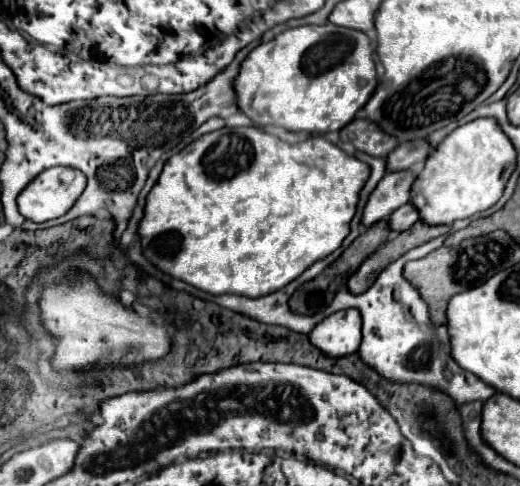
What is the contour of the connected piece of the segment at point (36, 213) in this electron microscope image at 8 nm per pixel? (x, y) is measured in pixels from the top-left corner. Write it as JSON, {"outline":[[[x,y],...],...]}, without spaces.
{"outline":[[[55,166],[55,168],[49,168],[45,172],[41,172],[27,188],[23,188],[23,192],[17,196],[17,206],[19,206],[19,214],[25,218],[25,220],[31,220],[31,222],[47,222],[47,220],[53,220],[53,218],[59,218],[63,216],[73,204],[75,200],[81,196],[85,188],[85,176],[81,172],[77,172],[75,168],[61,168],[61,166]]]}

